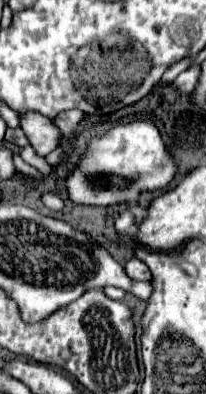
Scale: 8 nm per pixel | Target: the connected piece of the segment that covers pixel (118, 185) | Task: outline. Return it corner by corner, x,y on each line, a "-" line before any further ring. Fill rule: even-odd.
152,122
116,124
104,136
90,138
88,152
66,180
68,196
76,204
110,206
114,202
136,202
140,192
164,188
176,174
158,128

